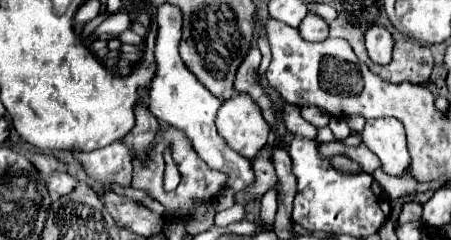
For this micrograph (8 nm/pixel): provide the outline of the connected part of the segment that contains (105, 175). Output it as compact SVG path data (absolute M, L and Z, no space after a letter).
M116 141L114 145L108 145L104 149L96 149L90 153L74 153L74 157L84 165L90 177L100 179L104 185L112 181L124 187L130 185L132 161L124 141Z

